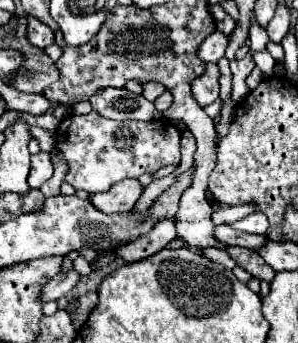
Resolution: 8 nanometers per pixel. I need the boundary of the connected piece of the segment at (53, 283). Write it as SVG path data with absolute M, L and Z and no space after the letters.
M73 268L69 272L61 270L59 274L55 274L43 288L43 294L41 294L41 300L43 302L49 302L49 300L59 300L63 296L67 296L73 288L75 288L75 282L81 278L81 274Z

